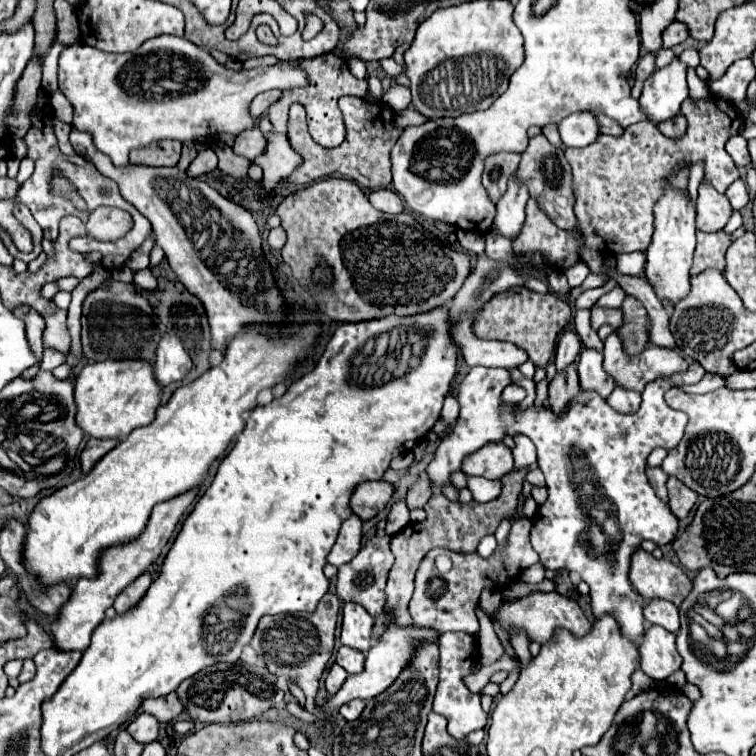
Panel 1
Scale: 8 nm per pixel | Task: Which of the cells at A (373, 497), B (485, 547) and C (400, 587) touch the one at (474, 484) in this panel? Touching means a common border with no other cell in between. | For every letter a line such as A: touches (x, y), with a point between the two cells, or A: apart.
A: apart
B: apart
C: touches (488, 500)

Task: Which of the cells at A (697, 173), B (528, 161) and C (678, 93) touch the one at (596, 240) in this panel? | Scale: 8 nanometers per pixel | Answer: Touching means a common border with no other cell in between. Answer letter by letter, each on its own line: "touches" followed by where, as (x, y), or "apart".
A: touches (690, 169)
B: touches (572, 189)
C: touches (682, 104)

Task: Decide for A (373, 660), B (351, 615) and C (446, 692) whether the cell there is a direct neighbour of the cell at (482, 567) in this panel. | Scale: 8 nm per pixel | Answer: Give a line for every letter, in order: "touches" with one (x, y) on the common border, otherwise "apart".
A: touches (428, 627)
B: apart
C: touches (460, 631)

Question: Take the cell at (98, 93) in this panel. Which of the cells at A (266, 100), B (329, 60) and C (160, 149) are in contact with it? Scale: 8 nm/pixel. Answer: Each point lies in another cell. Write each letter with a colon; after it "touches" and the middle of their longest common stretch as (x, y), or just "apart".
A: touches (256, 96)
B: touches (304, 75)
C: touches (151, 143)

